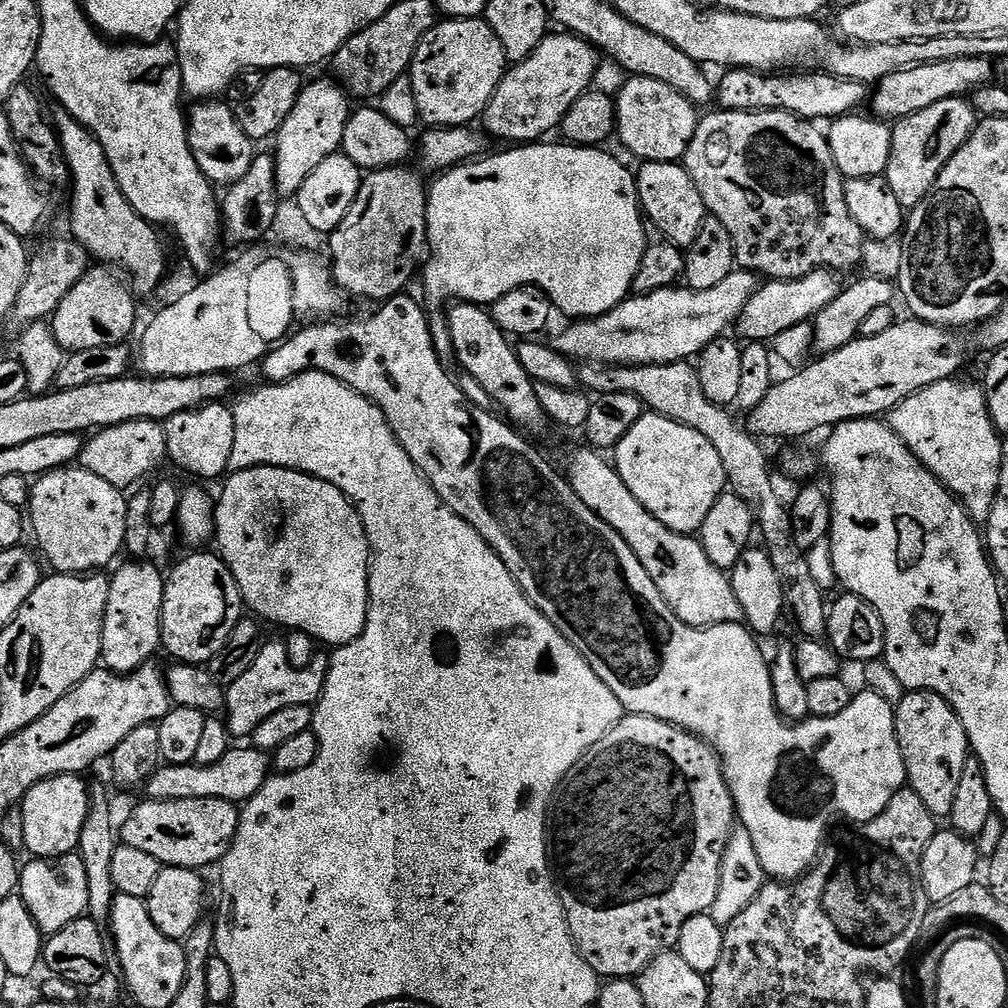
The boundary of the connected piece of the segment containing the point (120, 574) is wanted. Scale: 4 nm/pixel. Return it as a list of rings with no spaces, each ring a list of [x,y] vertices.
[[[136,558],[132,564],[124,564],[116,573],[111,573],[108,581],[108,597],[106,598],[106,610],[104,611],[104,625],[102,626],[102,646],[100,647],[100,659],[103,667],[110,672],[127,674],[135,668],[140,668],[153,659],[157,651],[161,651],[160,642],[160,611],[164,601],[165,573],[159,572],[149,561],[144,558]]]

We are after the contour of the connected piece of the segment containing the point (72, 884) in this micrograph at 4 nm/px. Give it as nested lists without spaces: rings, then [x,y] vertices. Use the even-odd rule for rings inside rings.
[[[79,854],[59,856],[53,860],[29,859],[20,869],[18,895],[26,902],[26,910],[34,918],[45,937],[53,936],[62,926],[70,926],[88,911],[86,869]]]

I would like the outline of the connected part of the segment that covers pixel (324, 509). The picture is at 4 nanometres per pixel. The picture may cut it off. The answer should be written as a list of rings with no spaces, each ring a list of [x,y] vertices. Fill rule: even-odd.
[[[247,468],[241,472],[232,472],[223,481],[224,489],[220,492],[220,498],[215,501],[215,535],[214,544],[217,544],[218,555],[224,564],[234,574],[234,582],[238,582],[240,596],[249,609],[252,608],[261,621],[269,620],[272,624],[281,624],[292,632],[305,632],[313,641],[331,646],[349,644],[362,634],[366,626],[366,614],[368,613],[368,569],[372,558],[372,550],[368,546],[366,530],[362,526],[362,518],[358,510],[338,486],[330,482],[322,482],[322,478],[314,478],[305,472],[295,472],[289,468]]]

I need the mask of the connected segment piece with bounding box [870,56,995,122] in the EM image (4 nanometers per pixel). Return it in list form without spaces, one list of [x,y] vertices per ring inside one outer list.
[[[986,56],[950,58],[946,62],[914,66],[898,74],[890,74],[875,85],[870,96],[870,108],[873,108],[871,111],[885,122],[895,122],[904,116],[918,114],[918,110],[926,110],[926,106],[934,106],[934,102],[946,102],[946,98],[955,96],[967,97],[984,84],[993,83],[993,64],[995,63]]]

